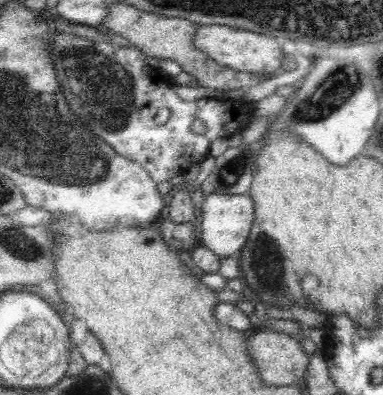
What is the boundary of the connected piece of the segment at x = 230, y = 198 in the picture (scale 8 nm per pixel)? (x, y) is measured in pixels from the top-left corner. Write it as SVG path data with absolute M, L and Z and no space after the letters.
M212 194L203 198L202 222L199 243L209 248L219 258L237 257L240 248L248 240L255 217L253 200L249 194Z

